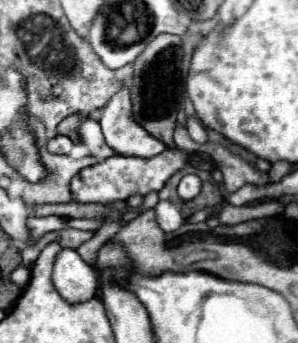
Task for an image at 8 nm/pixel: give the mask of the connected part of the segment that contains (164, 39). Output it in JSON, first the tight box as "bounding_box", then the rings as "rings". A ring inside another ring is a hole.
{"bounding_box":[132,34,184,146],"rings":[[[174,34],[156,36],[146,50],[134,60],[134,80],[132,80],[132,114],[134,120],[154,138],[172,146],[172,132],[176,126],[178,102],[184,92],[180,62],[182,62],[182,40]]]}

